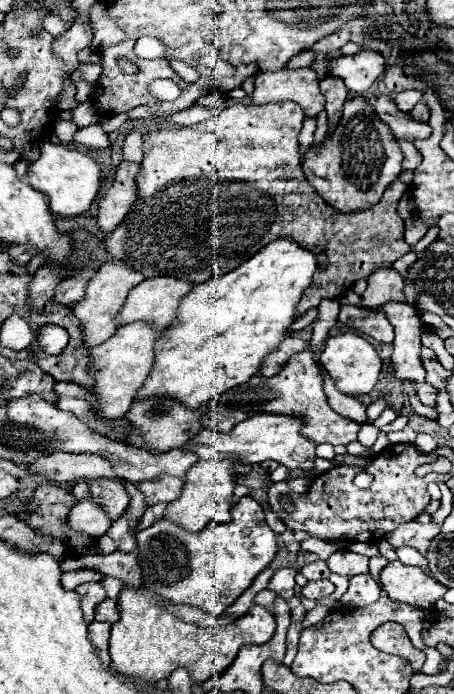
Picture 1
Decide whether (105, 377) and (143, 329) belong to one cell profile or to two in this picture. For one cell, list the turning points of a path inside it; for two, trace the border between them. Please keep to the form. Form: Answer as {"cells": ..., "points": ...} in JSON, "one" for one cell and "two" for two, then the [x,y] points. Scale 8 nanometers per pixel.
{"cells":"one","points":[[119,349]]}

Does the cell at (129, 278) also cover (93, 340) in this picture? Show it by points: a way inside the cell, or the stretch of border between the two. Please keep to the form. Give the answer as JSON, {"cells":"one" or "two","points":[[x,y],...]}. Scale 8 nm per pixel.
{"cells":"one","points":[[94,317]]}

